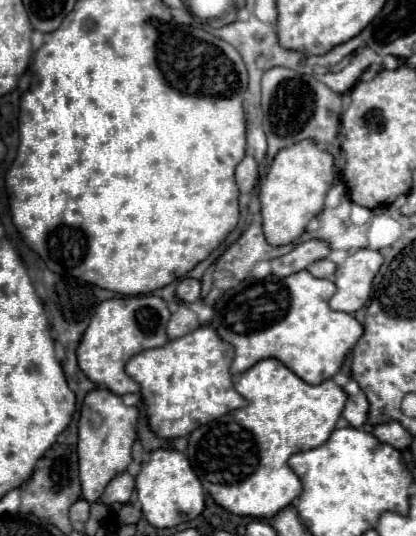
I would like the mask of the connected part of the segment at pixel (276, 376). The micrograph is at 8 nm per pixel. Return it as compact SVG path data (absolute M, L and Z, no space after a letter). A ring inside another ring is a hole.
M278 359L258 361L254 367L250 367L248 371L236 377L234 387L242 397L248 399L248 405L238 411L230 411L208 425L194 429L188 435L186 455L190 459L194 473L202 481L202 487L212 495L212 499L218 505L222 505L224 509L236 515L270 519L280 509L290 505L302 491L302 483L298 475L294 475L294 471L290 469L288 459L294 453L298 453L298 449L306 451L326 443L326 439L336 427L336 421L340 419L348 395L332 379L320 385L308 385Z

